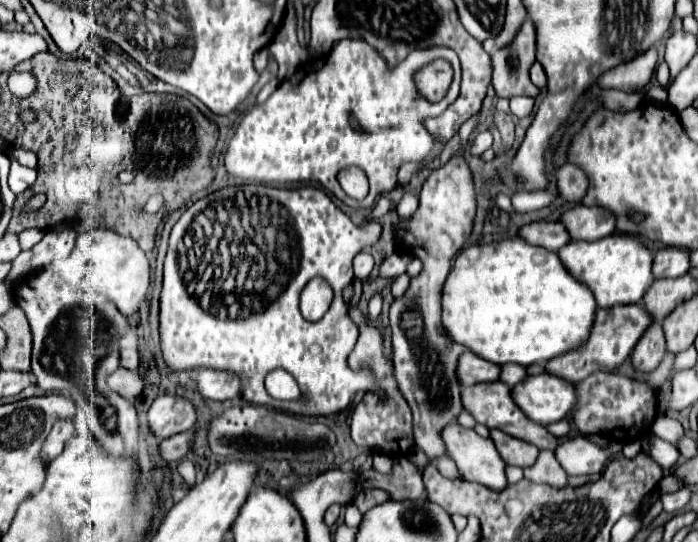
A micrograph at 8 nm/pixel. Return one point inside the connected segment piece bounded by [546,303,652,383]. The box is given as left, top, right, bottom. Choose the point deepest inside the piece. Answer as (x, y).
(617, 329)

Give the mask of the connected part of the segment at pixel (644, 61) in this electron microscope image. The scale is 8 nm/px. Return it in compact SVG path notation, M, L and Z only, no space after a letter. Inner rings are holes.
M652 47L650 51L646 51L644 55L622 63L614 69L610 69L608 73L604 73L598 79L598 85L604 89L622 89L622 91L640 91L644 89L644 85L650 81L654 69L656 69L656 61L658 61L658 53Z

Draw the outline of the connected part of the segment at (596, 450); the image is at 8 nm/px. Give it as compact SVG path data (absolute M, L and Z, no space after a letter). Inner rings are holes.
M580 435L560 443L554 455L568 475L592 475L602 473L606 461L618 451L622 451L620 441L614 441L608 449L600 449L598 445L590 443L586 437Z

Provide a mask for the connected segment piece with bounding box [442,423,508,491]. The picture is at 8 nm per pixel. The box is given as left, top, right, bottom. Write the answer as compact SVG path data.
M458 423L446 425L442 429L442 437L444 437L444 445L448 449L448 457L456 463L462 479L472 481L472 483L480 483L484 487L490 487L494 491L502 491L508 481L506 481L506 463L502 461L502 457L498 455L494 443L490 439L482 439L478 433L474 433L472 429L464 429Z

